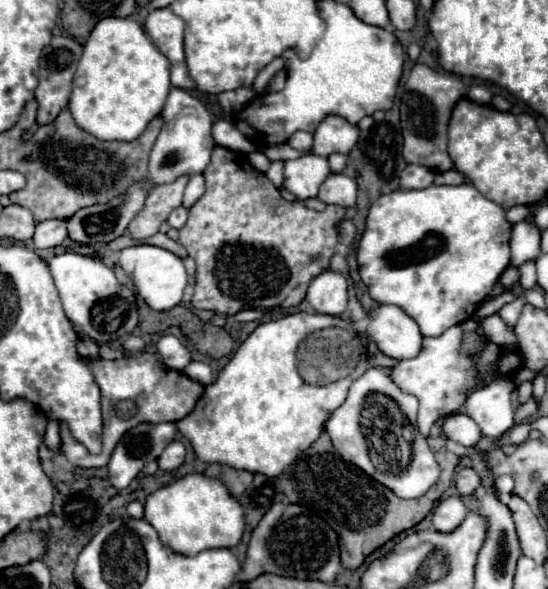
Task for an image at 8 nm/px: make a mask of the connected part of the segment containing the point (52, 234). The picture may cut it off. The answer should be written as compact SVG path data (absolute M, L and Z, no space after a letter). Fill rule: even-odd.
M52 219L52 221L42 221L36 225L36 233L32 237L36 249L48 249L48 247L58 247L66 239L66 221Z

